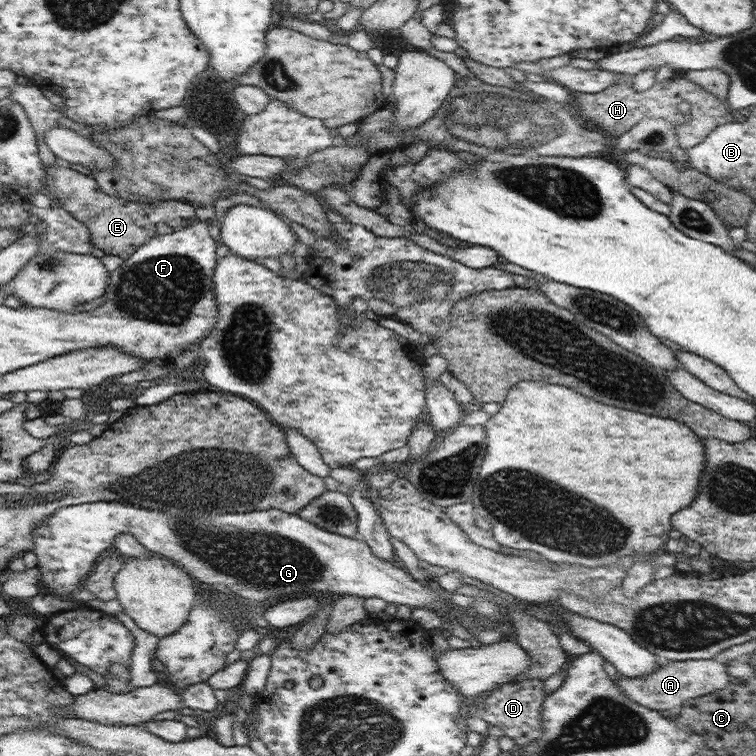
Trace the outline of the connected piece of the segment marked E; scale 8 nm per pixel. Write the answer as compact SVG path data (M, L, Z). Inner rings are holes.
M54 162L46 169L48 190L60 207L64 207L76 220L83 222L90 231L96 247L106 255L113 254L126 261L131 254L148 239L156 236L156 224L165 222L177 231L195 222L194 209L190 203L180 199L153 202L132 202L128 199L106 194L96 179L72 170L66 162Z

